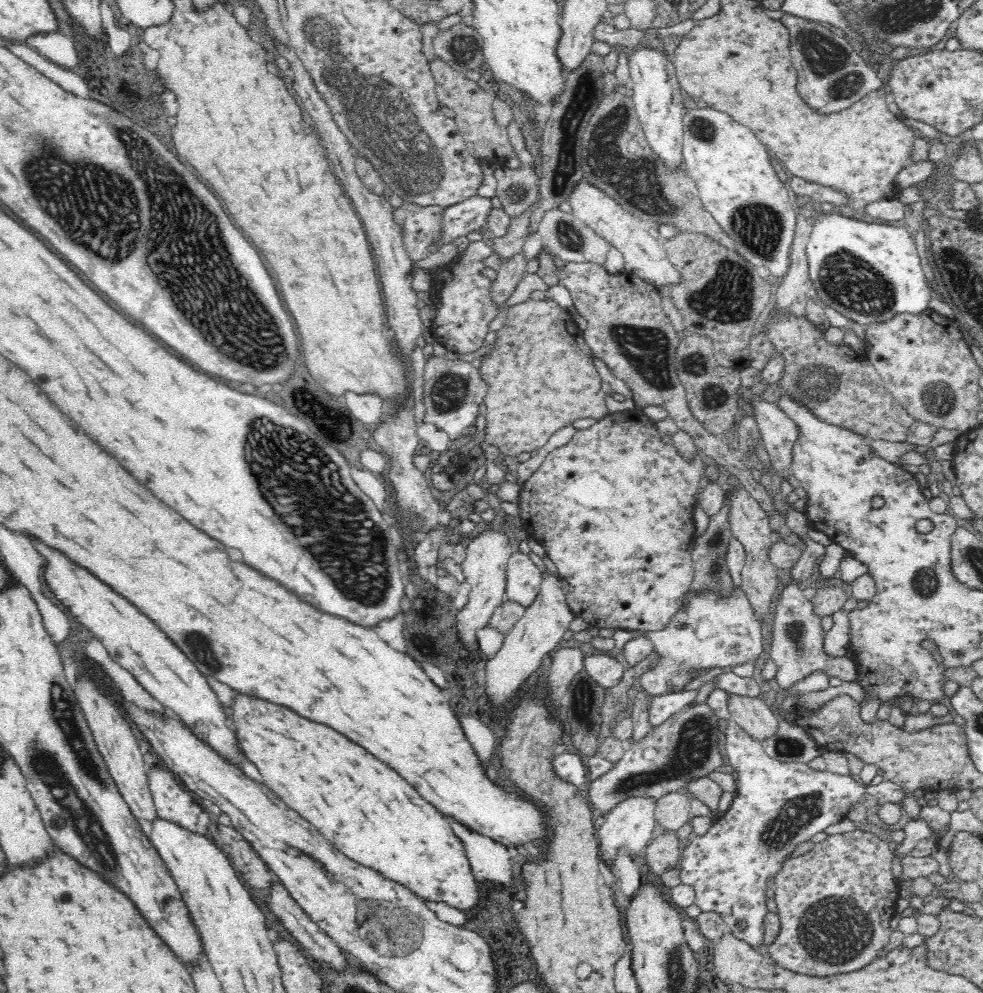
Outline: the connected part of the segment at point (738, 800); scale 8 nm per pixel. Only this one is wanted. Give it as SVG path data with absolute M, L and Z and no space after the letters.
M728 719L725 732L726 751L730 765L738 775L738 783L732 806L722 818L714 818L709 831L690 840L681 853L680 880L694 887L695 902L704 912L720 914L730 927L730 933L757 949L764 942L764 922L768 911L768 884L780 875L792 859L796 848L808 842L814 834L824 832L828 826L846 818L853 804L866 798L865 788L855 776L842 776L828 770L818 772L800 762L781 762L768 756L758 741L752 741L734 720Z

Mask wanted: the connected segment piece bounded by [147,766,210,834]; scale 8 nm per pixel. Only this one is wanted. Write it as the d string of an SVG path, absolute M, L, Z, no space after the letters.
M152 766L147 772L147 783L157 816L174 821L192 832L207 834L210 818L194 799L190 791L184 790L172 772Z

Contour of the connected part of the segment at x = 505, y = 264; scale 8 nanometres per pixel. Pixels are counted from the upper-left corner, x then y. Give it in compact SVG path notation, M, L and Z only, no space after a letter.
M518 252L514 256L502 262L493 280L493 297L499 305L506 301L523 277L527 274L527 266L530 260L524 252Z

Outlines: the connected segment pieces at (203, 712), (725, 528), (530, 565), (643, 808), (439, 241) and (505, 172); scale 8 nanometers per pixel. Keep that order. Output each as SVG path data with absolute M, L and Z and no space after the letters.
M28 536L28 540L34 546L34 550L46 560L46 564L44 565L44 580L46 580L48 588L52 590L52 594L56 596L56 600L60 600L60 604L66 606L66 610L84 628L88 628L89 634L104 646L110 658L113 658L120 666L124 667L124 670L130 672L158 702L161 702L174 715L177 721L188 728L188 731L196 739L205 742L212 751L218 754L218 757L224 758L238 768L244 762L248 762L238 742L237 733L231 725L230 713L224 708L222 701L218 699L216 692L210 687L210 683L207 682L206 676L196 668L195 663L192 664L192 660L186 654L182 654L178 650L178 646L146 614L142 614L124 596L120 596L118 592L114 592L112 586L104 584L90 570L86 570L84 566L72 562L68 556L64 556L56 548L44 544L40 538Z
M728 491L724 496L723 505L719 511L709 516L708 528L698 538L694 538L692 544L694 580L687 596L713 594L715 598L730 598L734 594L734 588L737 586L734 584L730 569L726 566L726 552L728 552L730 540L734 537L730 528L730 510L732 510L732 491Z
M514 553L507 564L505 593L508 600L527 607L538 594L542 572L528 554Z
M638 796L626 798L609 810L605 816L605 822L597 830L597 833L600 834L600 856L604 857L606 865L612 864L613 858L621 846L628 847L630 854L635 856L643 853L652 838L654 826L656 826L656 804L657 800L650 796Z
M404 201L393 208L406 253L412 264L430 258L444 246L443 206L420 206Z
M512 119L507 124L507 131L510 143L518 153L521 166L518 169L510 169L500 165L494 172L494 178L497 182L496 194L501 201L502 209L513 217L539 200L539 177L532 168L532 154L526 146L518 122Z

